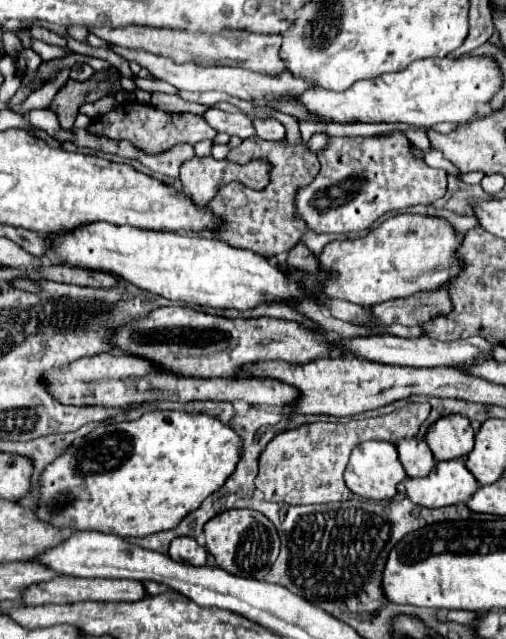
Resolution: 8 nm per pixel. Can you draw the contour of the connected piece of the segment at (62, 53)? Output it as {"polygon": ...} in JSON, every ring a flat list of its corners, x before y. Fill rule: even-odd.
{"polygon":[[32,38,31,48,39,54,43,61,48,61,57,58,63,58,67,55,72,55,72,51,68,48,61,48,57,46,51,46,43,41]]}

